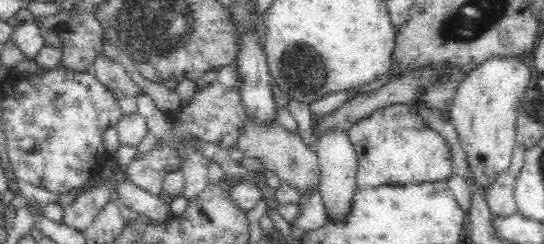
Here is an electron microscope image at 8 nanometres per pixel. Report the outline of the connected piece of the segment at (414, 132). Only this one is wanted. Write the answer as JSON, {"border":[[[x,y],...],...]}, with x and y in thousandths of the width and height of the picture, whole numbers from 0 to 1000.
{"border":[[[722,426],[700,443],[653,500],[638,537],[658,652],[654,750],[662,783],[706,754],[822,742],[833,717],[824,586],[767,467],[759,430]]]}

